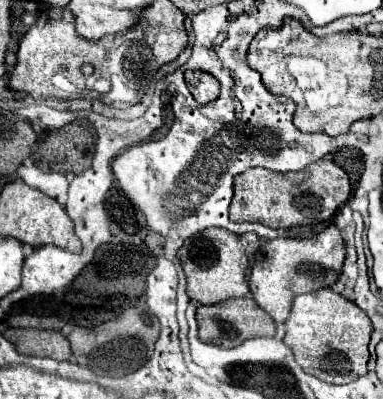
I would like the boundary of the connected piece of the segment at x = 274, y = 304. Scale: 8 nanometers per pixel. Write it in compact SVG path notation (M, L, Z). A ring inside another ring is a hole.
M331 224L321 234L305 240L297 238L275 238L261 242L261 248L255 256L255 264L249 276L249 288L255 302L273 316L273 320L285 322L291 312L291 302L297 294L315 292L329 288L337 282L345 260L345 244L339 228Z

